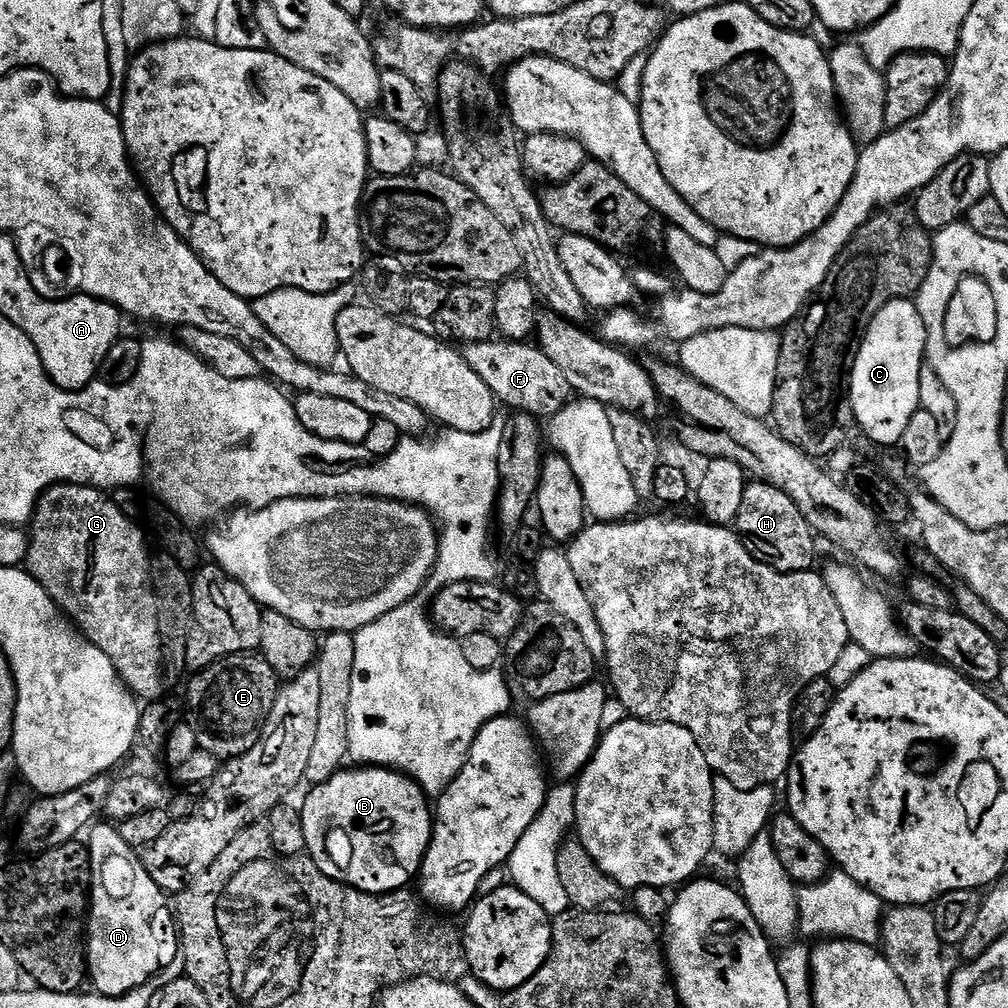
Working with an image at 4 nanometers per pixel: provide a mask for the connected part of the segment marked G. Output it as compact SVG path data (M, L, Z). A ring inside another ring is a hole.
M54 484L42 493L36 509L32 511L28 553L23 567L28 575L34 577L44 587L46 594L50 594L56 607L72 621L83 636L94 646L98 646L102 650L102 654L106 654L106 658L110 658L114 670L133 696L144 702L160 702L167 697L164 695L179 682L180 675L184 672L184 644L186 648L186 641L190 636L190 621L193 619L192 585L189 573L181 568L179 562L171 554L165 552L163 547L156 545L155 548L148 541L147 534L138 525L136 520L126 518L126 514L122 514L122 510L118 510L118 506L114 506L111 495L107 491L93 488L87 484Z

